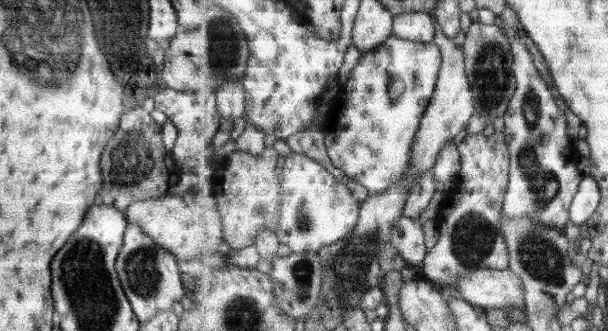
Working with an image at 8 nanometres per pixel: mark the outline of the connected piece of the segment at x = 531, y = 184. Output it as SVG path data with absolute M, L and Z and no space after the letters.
M520 38L513 39L516 54L515 72L519 88L505 116L506 139L510 143L512 174L504 211L511 216L532 216L558 226L566 235L571 219L571 207L585 181L580 169L583 158L570 133L567 111L560 107L556 85L552 85L537 64L535 53Z

